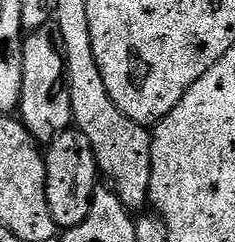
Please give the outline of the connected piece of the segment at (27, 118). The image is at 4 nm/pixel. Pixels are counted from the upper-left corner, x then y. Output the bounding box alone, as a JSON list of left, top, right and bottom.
[16,22,72,144]

